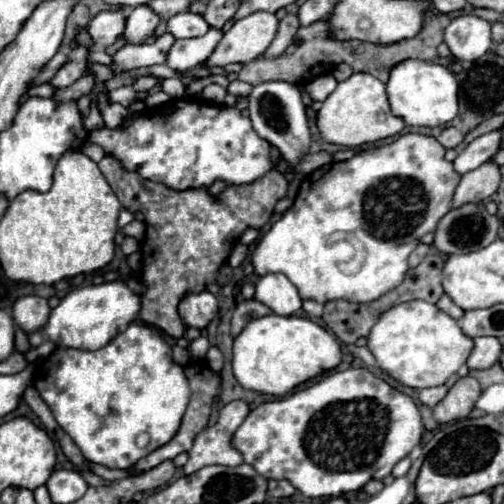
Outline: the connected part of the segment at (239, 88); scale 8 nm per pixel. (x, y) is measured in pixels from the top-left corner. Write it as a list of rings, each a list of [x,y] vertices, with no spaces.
[[[234,79],[234,81],[230,81],[230,85],[228,85],[228,93],[232,93],[232,95],[236,95],[236,97],[246,97],[246,95],[250,95],[250,85],[246,85],[244,81],[238,81],[238,79]]]

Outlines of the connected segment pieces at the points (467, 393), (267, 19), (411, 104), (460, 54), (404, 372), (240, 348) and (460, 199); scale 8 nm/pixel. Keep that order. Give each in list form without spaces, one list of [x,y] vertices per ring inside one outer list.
[[[462,377],[458,379],[448,395],[432,409],[434,411],[434,419],[438,423],[448,423],[448,421],[454,421],[454,419],[462,419],[462,417],[468,417],[476,399],[480,397],[482,389],[480,389],[480,383],[474,379],[474,377]]]
[[[252,13],[236,21],[222,37],[204,65],[226,67],[228,63],[250,63],[258,59],[274,39],[278,19],[274,13]]]
[[[406,59],[392,67],[386,83],[390,95],[390,107],[396,117],[402,117],[406,125],[414,127],[438,127],[452,121],[458,115],[458,83],[450,69],[420,59]]]
[[[476,15],[456,17],[444,31],[444,43],[450,47],[454,57],[462,61],[476,61],[492,45],[490,23]]]
[[[416,299],[416,301],[400,303],[380,315],[380,321],[372,327],[372,331],[368,335],[368,349],[374,353],[378,365],[386,373],[390,373],[396,381],[400,381],[402,385],[412,387],[412,389],[424,389],[424,387],[444,385],[466,363],[468,355],[474,349],[474,341],[462,333],[456,319],[442,313],[436,305],[432,305],[428,301]]]
[[[276,313],[250,319],[232,347],[232,369],[244,389],[282,397],[304,381],[334,369],[340,363],[340,343],[318,323],[306,317],[282,317]]]
[[[486,161],[478,169],[472,169],[462,175],[460,185],[454,193],[452,205],[464,205],[466,201],[486,201],[500,187],[500,167],[494,161]]]

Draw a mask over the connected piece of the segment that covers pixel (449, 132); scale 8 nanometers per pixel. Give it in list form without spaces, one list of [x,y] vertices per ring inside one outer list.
[[[446,127],[440,135],[438,135],[438,143],[446,149],[452,149],[452,147],[458,147],[464,139],[464,133],[460,133],[456,127]]]

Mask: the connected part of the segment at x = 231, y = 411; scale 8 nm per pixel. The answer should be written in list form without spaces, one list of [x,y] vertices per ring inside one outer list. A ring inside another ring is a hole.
[[[232,401],[220,409],[220,417],[216,425],[206,427],[198,433],[194,447],[190,449],[188,463],[184,465],[184,473],[190,475],[206,465],[226,465],[236,467],[242,465],[242,455],[230,445],[234,431],[242,425],[250,407],[246,401]]]

